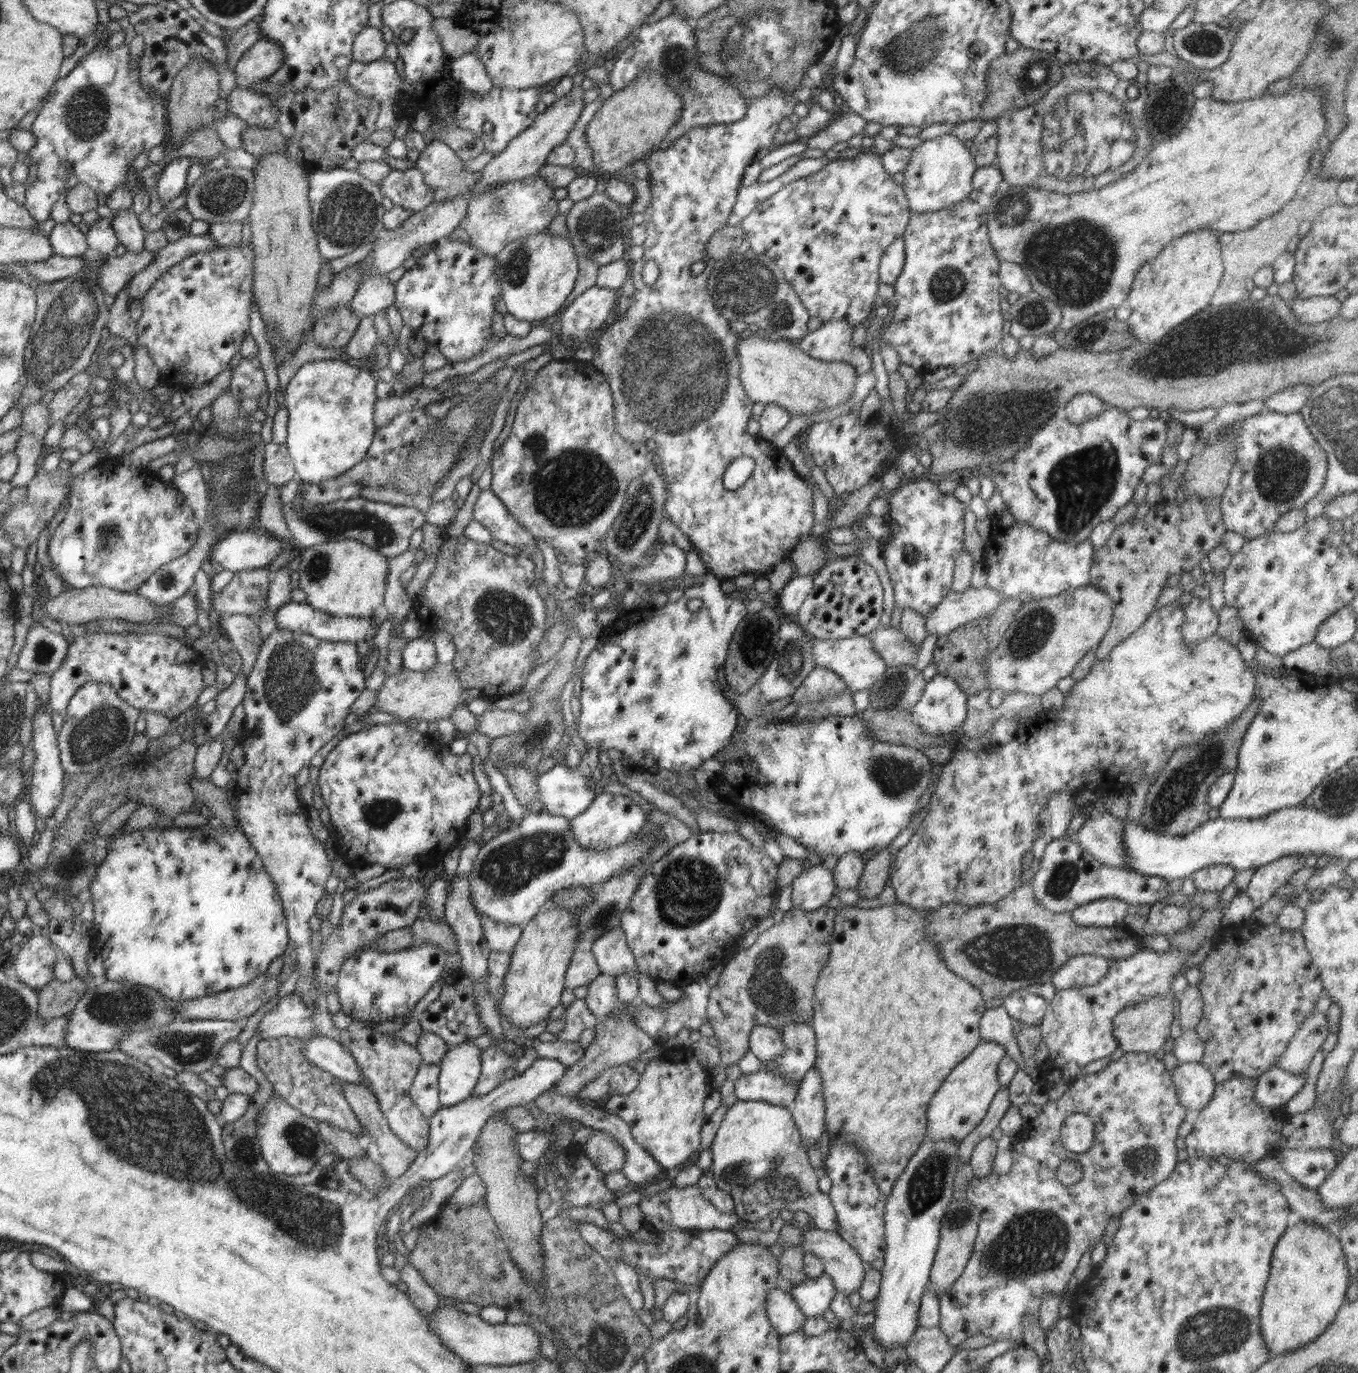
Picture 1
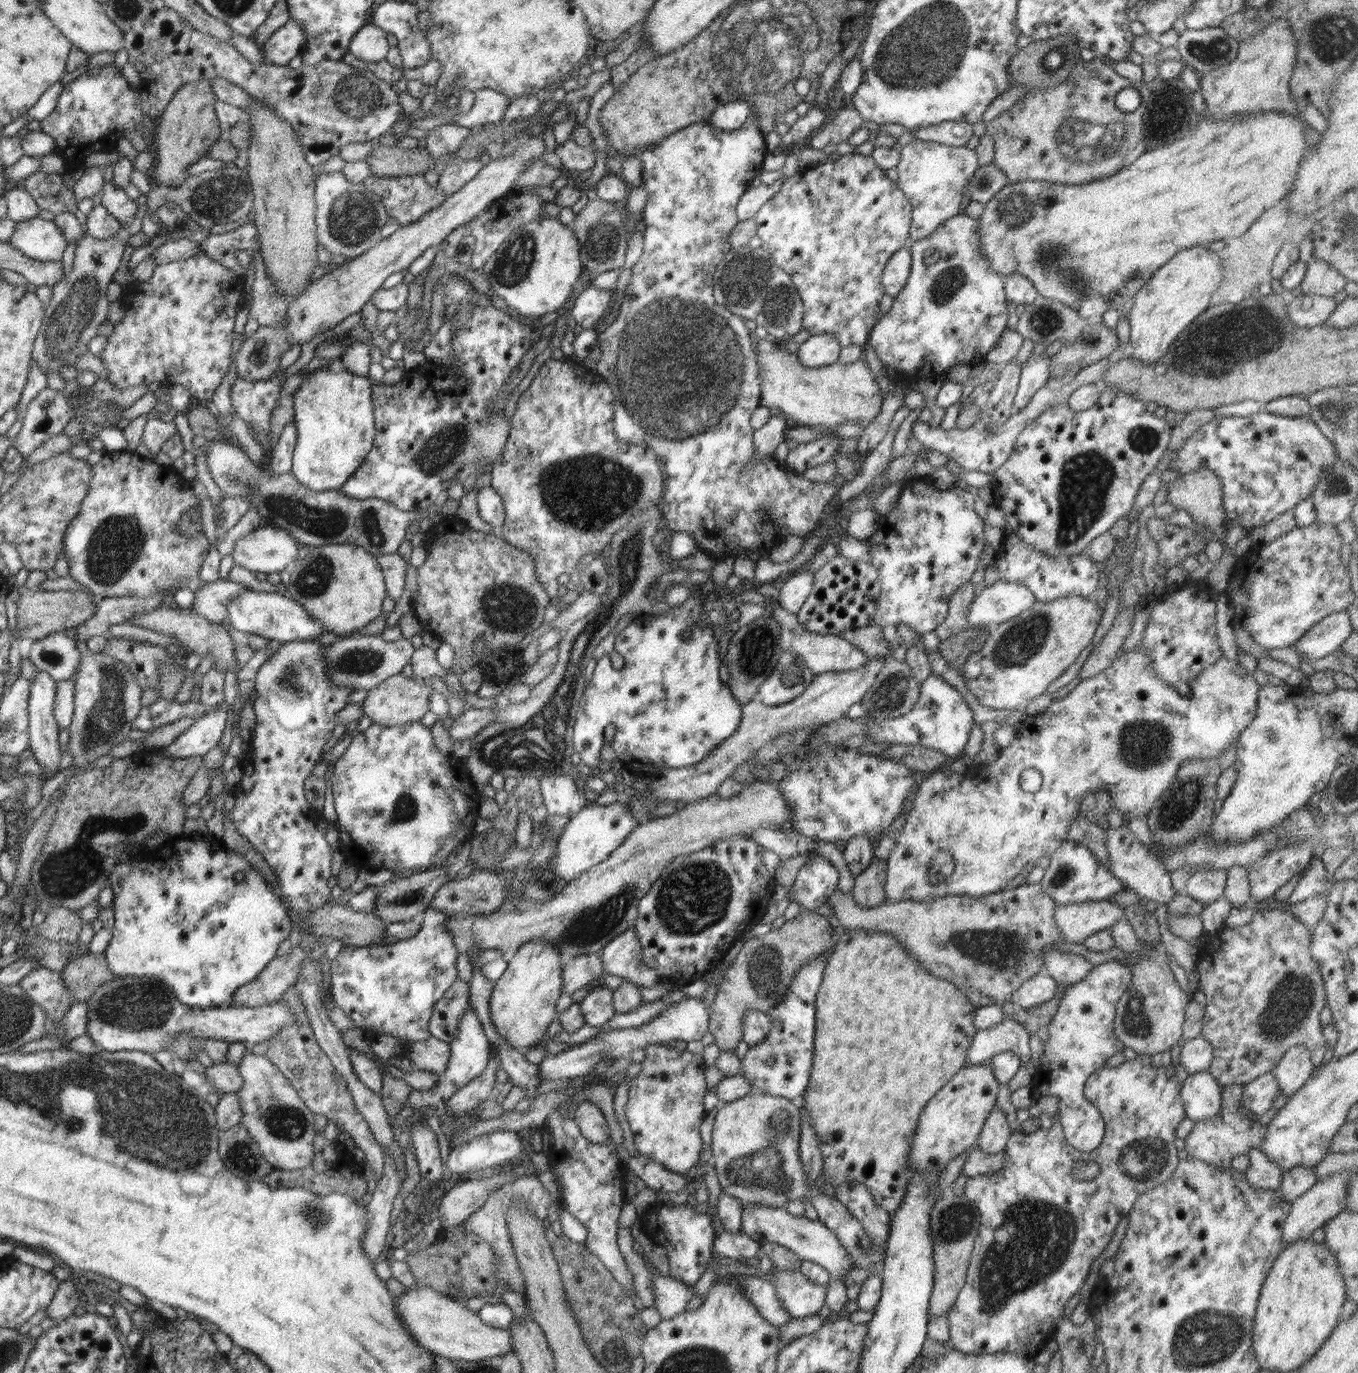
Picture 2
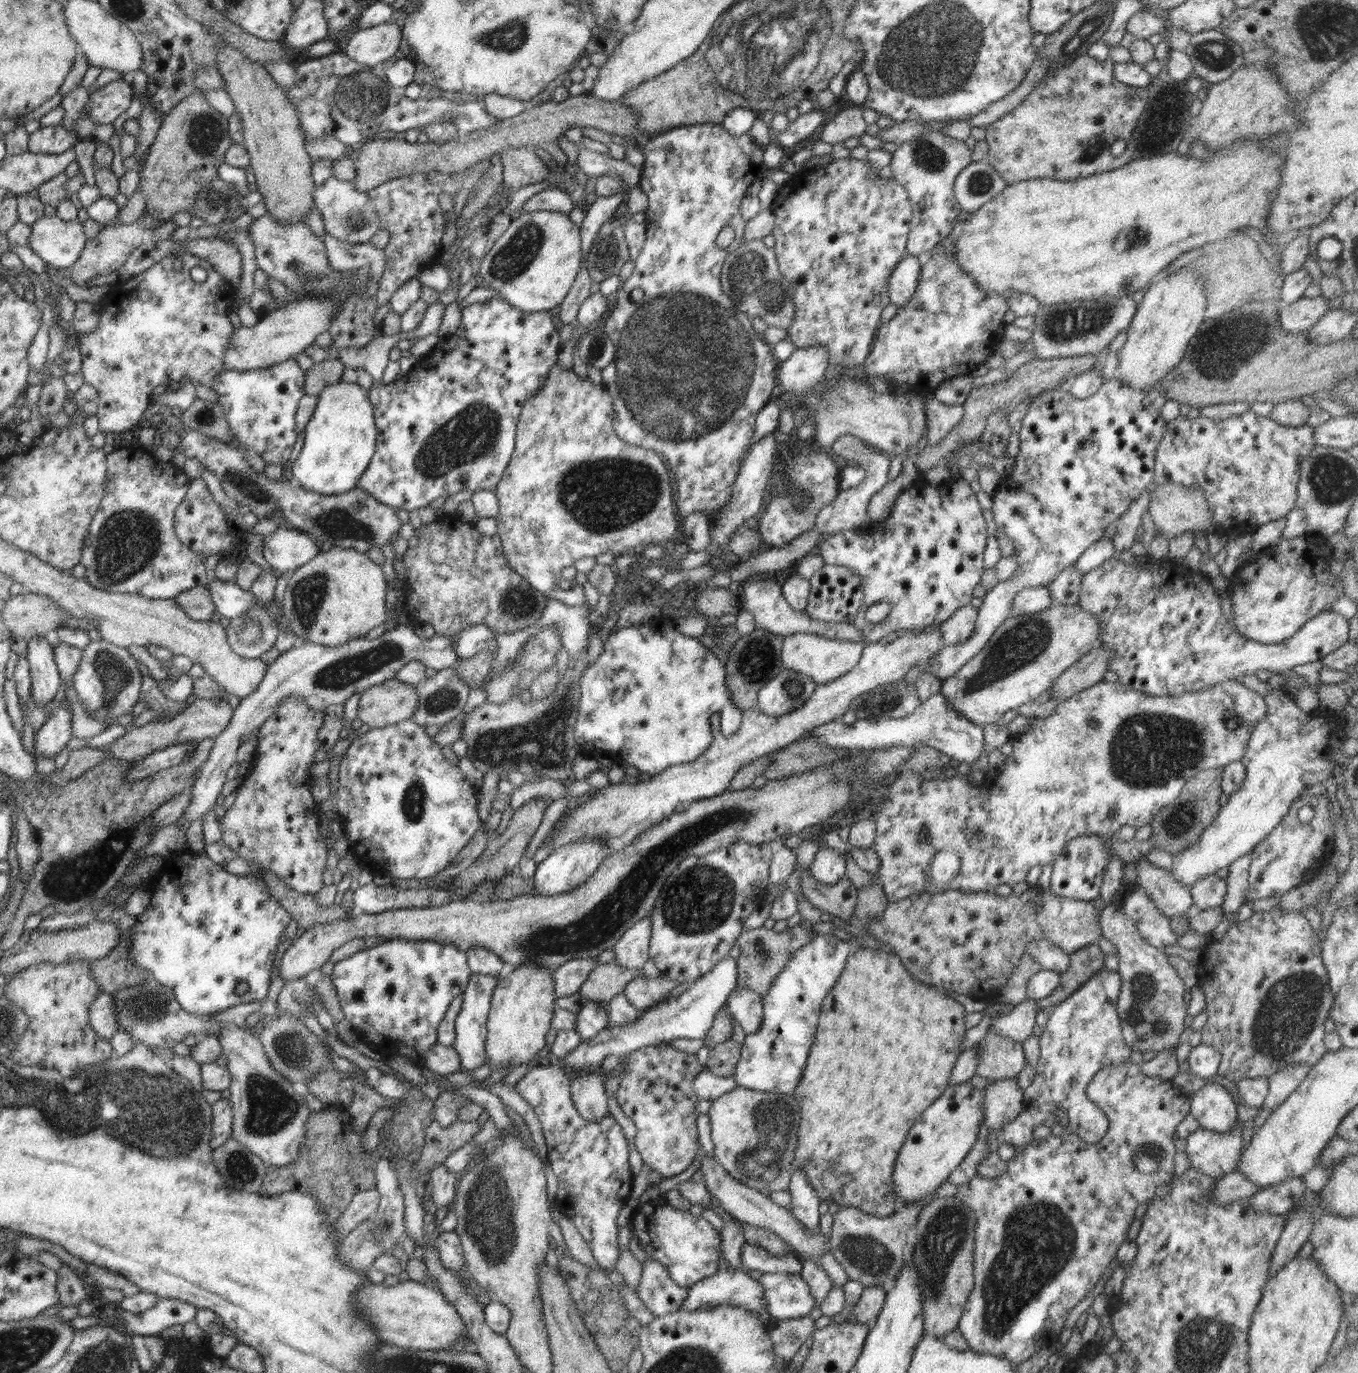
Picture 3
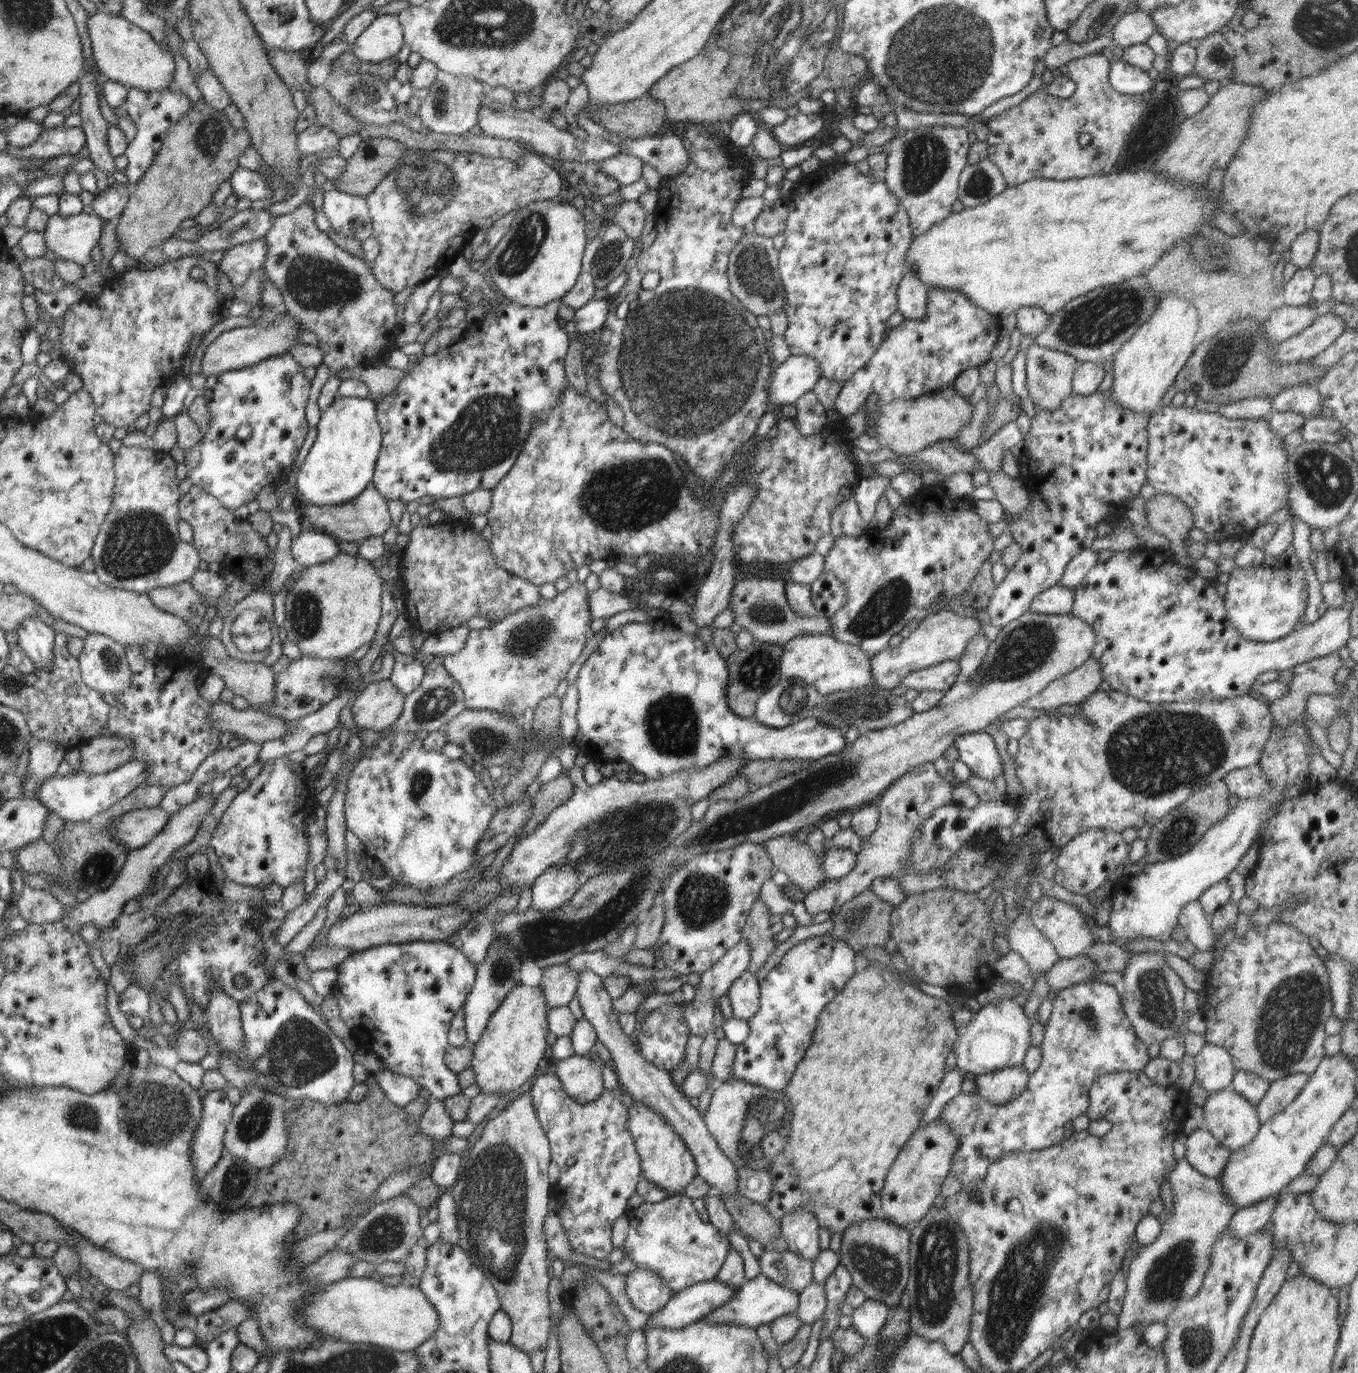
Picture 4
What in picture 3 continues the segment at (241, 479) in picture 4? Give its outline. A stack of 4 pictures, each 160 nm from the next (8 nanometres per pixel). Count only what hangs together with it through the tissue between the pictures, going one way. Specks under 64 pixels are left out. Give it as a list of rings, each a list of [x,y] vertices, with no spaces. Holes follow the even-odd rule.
[[[290,358],[286,362],[271,366],[270,368],[254,370],[223,370],[211,384],[211,388],[218,394],[218,404],[227,414],[227,421],[232,434],[235,436],[236,448],[243,452],[252,449],[259,454],[268,464],[283,465],[289,462],[296,454],[298,432],[294,430],[295,414],[300,398],[304,396],[305,372],[298,366],[296,358]]]

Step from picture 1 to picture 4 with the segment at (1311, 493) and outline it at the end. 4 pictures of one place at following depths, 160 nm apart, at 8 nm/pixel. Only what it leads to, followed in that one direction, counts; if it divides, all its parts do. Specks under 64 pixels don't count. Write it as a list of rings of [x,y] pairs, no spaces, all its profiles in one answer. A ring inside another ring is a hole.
[[[1170,404],[1161,406],[1156,412],[1151,414],[1151,421],[1148,428],[1148,450],[1147,450],[1147,477],[1152,488],[1155,488],[1158,493],[1168,493],[1174,495],[1177,499],[1182,500],[1188,508],[1191,508],[1191,513],[1194,517],[1196,528],[1200,528],[1207,534],[1208,542],[1217,543],[1218,540],[1227,539],[1246,539],[1251,532],[1258,528],[1269,516],[1274,512],[1282,510],[1288,503],[1288,453],[1283,443],[1283,438],[1276,434],[1269,425],[1266,419],[1236,419],[1226,418],[1218,412],[1199,411],[1196,407],[1186,407],[1184,404],[1178,407]]]

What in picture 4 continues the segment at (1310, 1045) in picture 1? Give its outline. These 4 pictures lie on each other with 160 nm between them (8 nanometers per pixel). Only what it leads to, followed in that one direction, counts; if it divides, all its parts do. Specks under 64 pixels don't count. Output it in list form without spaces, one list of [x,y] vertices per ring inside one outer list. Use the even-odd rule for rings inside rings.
[[[1298,1073],[1271,1082],[1266,1095],[1255,1108],[1259,1121],[1266,1122],[1269,1118],[1284,1110],[1284,1107],[1294,1101],[1297,1095],[1302,1092],[1302,1088],[1306,1086],[1309,1080],[1310,1075]]]

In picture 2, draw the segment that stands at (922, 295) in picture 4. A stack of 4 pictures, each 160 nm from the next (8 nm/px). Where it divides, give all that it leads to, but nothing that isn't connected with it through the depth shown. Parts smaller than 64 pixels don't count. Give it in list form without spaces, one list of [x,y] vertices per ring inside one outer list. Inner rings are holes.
[[[908,246],[897,250],[886,263],[881,274],[881,283],[886,294],[893,298],[904,288],[911,271],[911,254]]]

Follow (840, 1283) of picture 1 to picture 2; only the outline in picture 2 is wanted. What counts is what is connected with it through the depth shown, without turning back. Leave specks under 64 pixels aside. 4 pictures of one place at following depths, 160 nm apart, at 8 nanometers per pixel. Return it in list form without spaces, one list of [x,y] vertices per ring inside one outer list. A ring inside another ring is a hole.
[[[751,1202],[751,1204],[741,1204],[742,1224],[741,1232],[748,1235],[756,1242],[776,1242],[795,1252],[799,1258],[815,1262],[823,1266],[831,1278],[844,1281],[849,1268],[853,1267],[853,1262],[840,1244],[838,1237],[820,1221],[808,1219],[805,1215],[792,1216],[785,1208],[775,1206],[764,1206]]]

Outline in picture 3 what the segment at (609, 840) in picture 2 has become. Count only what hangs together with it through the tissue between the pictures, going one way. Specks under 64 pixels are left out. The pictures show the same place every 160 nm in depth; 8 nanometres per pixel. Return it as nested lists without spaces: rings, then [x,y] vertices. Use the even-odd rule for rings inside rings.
[[[583,838],[574,843],[558,847],[540,864],[537,864],[535,875],[533,876],[535,882],[534,892],[538,895],[553,897],[580,886],[596,872],[604,857],[609,853],[609,848],[598,839]]]

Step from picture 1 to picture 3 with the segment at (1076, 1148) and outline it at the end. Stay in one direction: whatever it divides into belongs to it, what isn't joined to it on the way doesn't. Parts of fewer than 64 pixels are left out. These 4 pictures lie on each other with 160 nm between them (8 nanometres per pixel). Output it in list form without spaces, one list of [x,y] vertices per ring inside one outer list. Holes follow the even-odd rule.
[[[1104,968],[1053,1007],[1050,1020],[1038,1037],[1040,1057],[1034,1068],[1034,1081],[1023,1092],[1023,1111],[1001,1130],[989,1130],[986,1143],[988,1157],[978,1165],[978,1175],[996,1178],[1008,1162],[998,1156],[1000,1145],[1010,1144],[1016,1149],[1015,1155],[1022,1155],[1024,1148],[1033,1140],[1033,1127],[1044,1124],[1056,1108],[1066,1110],[1069,1118],[1068,1130],[1071,1133],[1092,1145],[1102,1140],[1107,1133],[1109,1120],[1104,1111],[1088,1098],[1086,1088],[1099,1070],[1105,1066],[1130,1062],[1130,1056],[1134,1052],[1122,1037],[1120,1018],[1116,1011],[1120,991],[1120,975]]]

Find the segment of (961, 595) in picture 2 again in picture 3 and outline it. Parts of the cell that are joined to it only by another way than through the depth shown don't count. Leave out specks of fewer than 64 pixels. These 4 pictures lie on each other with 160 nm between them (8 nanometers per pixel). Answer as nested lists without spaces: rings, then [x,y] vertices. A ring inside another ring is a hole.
[[[968,605],[964,606],[964,608],[958,608],[958,611],[954,612],[953,616],[940,623],[939,627],[945,645],[966,642],[973,633],[976,619],[977,609],[972,605]]]

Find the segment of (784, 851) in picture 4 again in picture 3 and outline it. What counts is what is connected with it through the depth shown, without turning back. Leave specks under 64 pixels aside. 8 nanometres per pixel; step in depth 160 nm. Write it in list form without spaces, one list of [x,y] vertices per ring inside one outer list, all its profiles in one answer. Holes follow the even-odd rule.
[[[804,869],[800,877],[800,890],[810,904],[822,912],[825,917],[838,916],[845,925],[855,913],[856,888],[849,878],[842,878],[836,884],[821,884]]]

